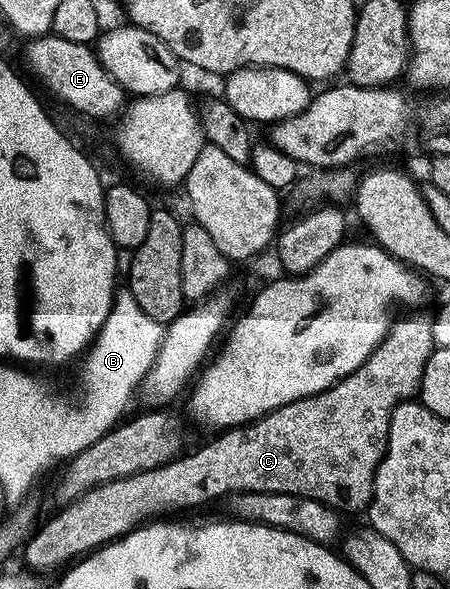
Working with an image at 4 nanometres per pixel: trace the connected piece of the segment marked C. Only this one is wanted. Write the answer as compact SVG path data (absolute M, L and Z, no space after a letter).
M427 316L408 317L405 321L393 320L391 329L370 355L370 359L366 359L362 367L358 367L326 391L275 409L255 423L221 432L213 441L206 442L193 453L185 452L158 468L98 485L59 506L60 509L25 542L22 549L27 563L25 566L33 572L43 573L42 571L48 571L59 563L68 559L75 560L109 541L117 540L149 519L171 514L168 513L170 511L192 509L195 505L204 505L207 501L214 500L215 497L227 498L246 491L302 495L345 514L356 513L359 509L360 512L367 510L372 501L376 469L380 466L380 460L384 458L388 446L392 413L400 402L411 401L419 394L424 368L433 348L432 322Z

